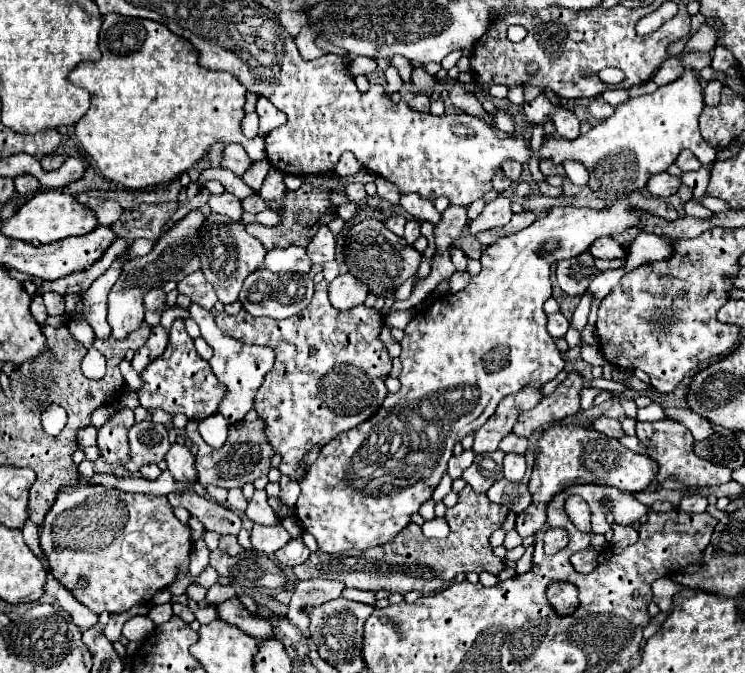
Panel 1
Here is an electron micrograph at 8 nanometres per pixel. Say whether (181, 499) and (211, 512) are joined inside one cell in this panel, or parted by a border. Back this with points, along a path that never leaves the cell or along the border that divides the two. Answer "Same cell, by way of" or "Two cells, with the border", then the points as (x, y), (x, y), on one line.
Same cell, by way of (199, 503)

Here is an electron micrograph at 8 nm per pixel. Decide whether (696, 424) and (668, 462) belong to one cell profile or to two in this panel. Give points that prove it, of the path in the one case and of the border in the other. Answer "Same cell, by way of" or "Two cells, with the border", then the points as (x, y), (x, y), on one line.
Two cells, with the border (666, 419), (676, 419), (683, 423), (693, 434), (694, 440)

